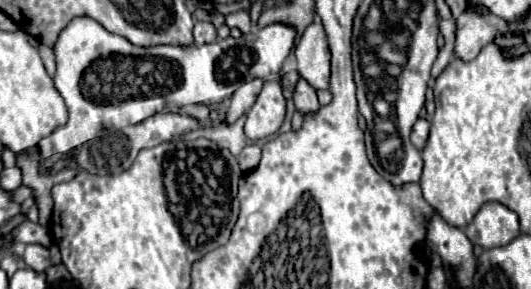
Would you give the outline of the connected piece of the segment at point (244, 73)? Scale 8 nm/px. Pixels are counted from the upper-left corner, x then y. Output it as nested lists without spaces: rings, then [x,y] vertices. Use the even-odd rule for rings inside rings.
[[[77,16],[63,28],[53,46],[57,72],[53,76],[57,92],[63,96],[69,120],[55,128],[37,144],[39,158],[65,154],[77,148],[103,130],[119,130],[129,124],[139,124],[165,108],[181,108],[185,104],[221,104],[233,92],[253,78],[271,78],[283,66],[283,60],[295,44],[295,28],[271,24],[239,40],[225,38],[211,44],[171,46],[159,44],[141,48],[119,34],[107,32],[97,20]]]

